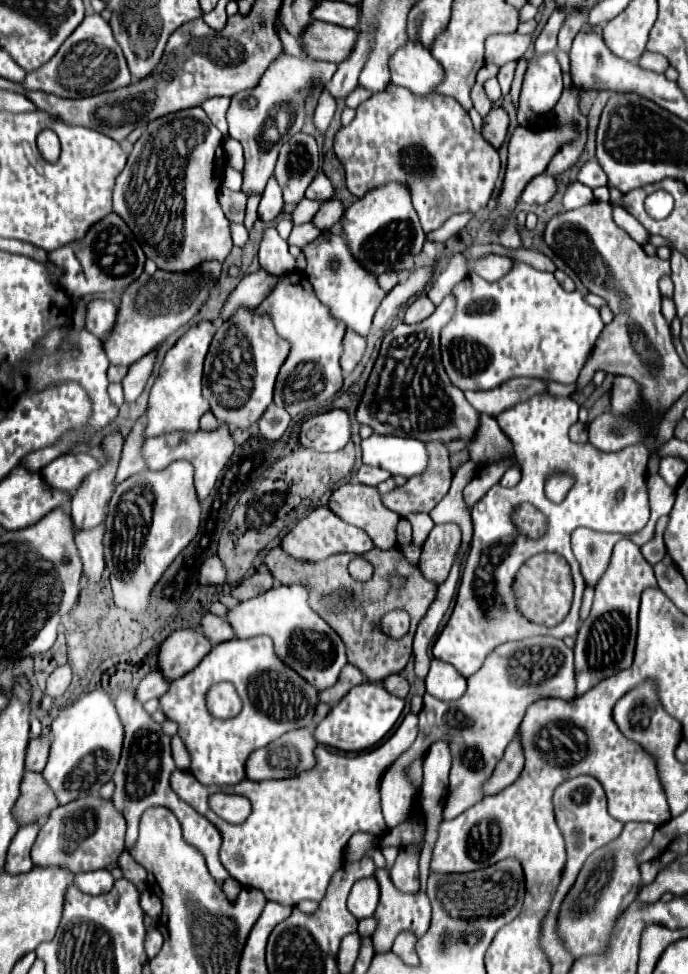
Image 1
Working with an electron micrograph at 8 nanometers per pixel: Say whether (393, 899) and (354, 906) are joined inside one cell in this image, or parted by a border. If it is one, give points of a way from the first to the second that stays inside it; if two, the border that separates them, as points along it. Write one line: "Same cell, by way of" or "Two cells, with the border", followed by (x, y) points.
Two cells, with the border (373, 917), (373, 913), (376, 911), (378, 905), (378, 900), (380, 899), (379, 883), (377, 883), (377, 880), (374, 878), (374, 875)

